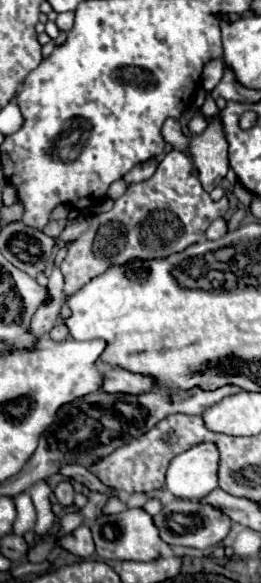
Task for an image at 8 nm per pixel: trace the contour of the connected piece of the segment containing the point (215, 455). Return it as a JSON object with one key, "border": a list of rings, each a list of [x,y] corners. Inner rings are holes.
{"border":[[[198,443],[176,455],[166,471],[166,489],[180,499],[202,499],[218,487],[220,451],[214,443]]]}

